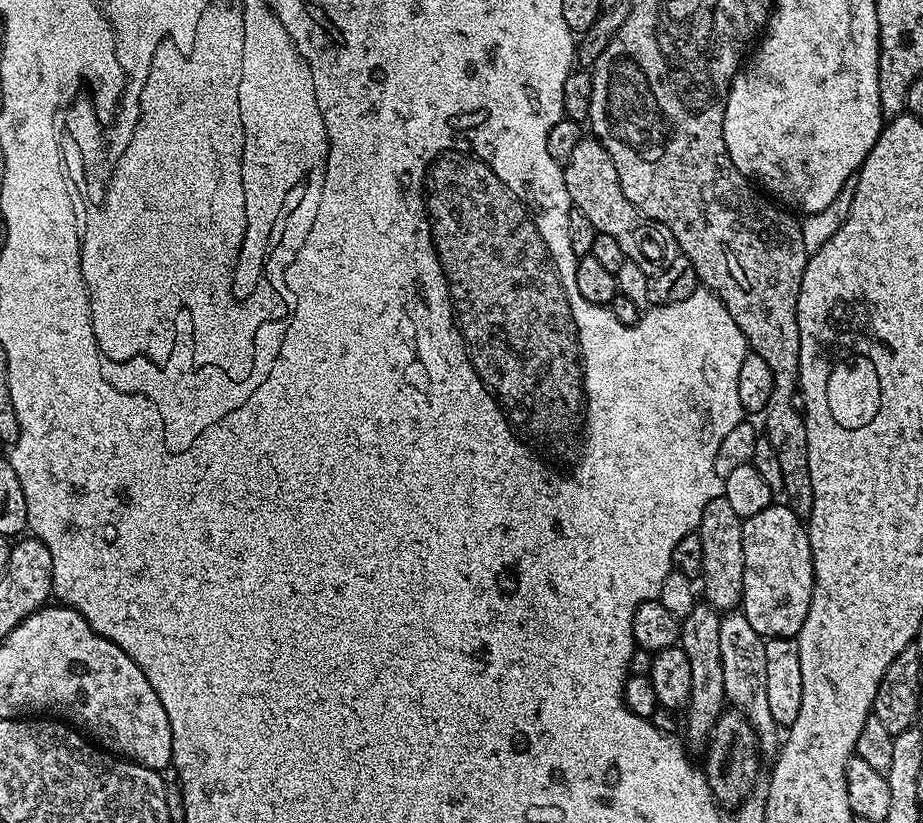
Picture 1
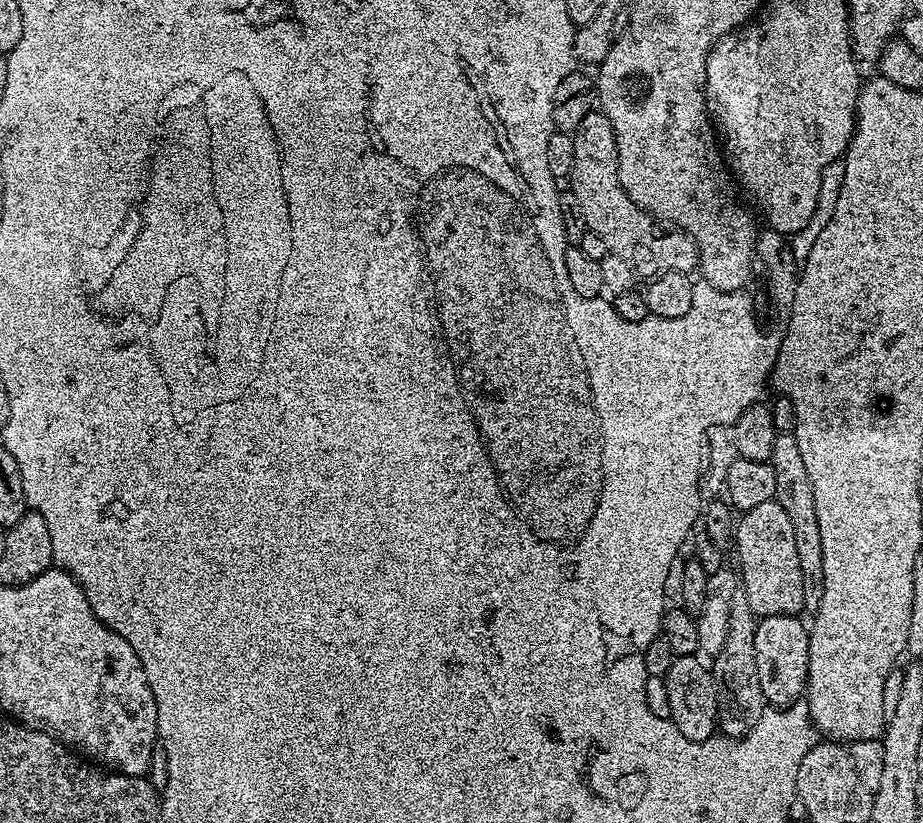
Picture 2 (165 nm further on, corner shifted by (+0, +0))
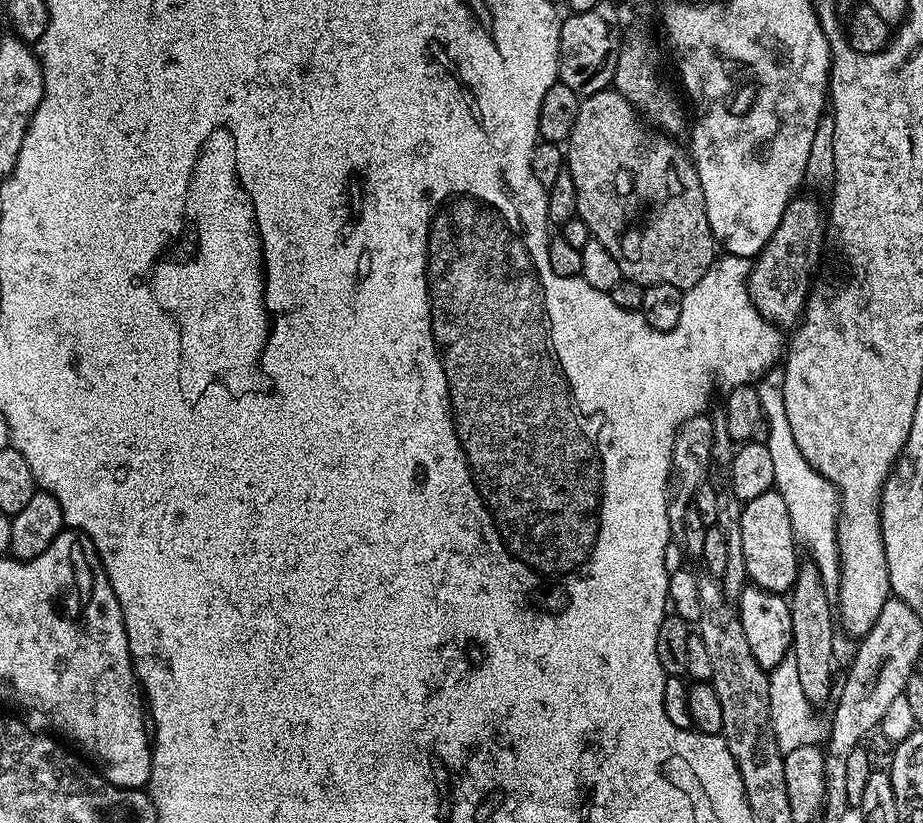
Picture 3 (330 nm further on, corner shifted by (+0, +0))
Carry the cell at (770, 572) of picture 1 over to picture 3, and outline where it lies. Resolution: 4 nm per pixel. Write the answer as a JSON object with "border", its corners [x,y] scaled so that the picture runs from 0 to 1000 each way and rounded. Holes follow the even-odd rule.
{"border":[[[843,597],[821,600],[821,605],[805,609],[806,618],[802,638],[804,639],[804,673],[808,678],[810,704],[820,714],[846,722],[857,721],[862,707],[865,684],[862,645],[856,634],[856,620]]]}

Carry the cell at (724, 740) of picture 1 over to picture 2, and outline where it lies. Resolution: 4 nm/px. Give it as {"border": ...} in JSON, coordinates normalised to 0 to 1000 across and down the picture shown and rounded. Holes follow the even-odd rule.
{"border":[[[797,712],[797,716],[791,719],[789,735],[791,751],[787,761],[787,781],[774,793],[774,804],[771,803],[769,810],[778,838],[777,883],[783,893],[796,897],[809,893],[820,880],[829,863],[830,852],[821,825],[820,800],[817,795],[817,770],[821,750],[813,741],[813,731],[805,713]]]}

